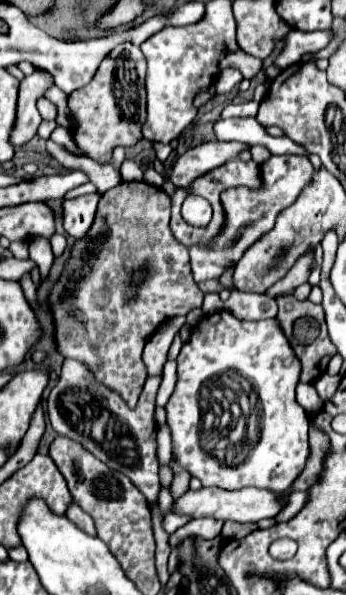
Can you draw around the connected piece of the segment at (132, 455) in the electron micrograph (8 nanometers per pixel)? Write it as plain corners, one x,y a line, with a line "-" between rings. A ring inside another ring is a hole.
66,359
60,379
48,395
48,415
54,431
82,443
108,467
130,477
130,481
142,491
150,505
158,501
162,487
156,461
156,425
152,421
158,385
158,377
148,377
136,409
128,409
120,395
100,385
82,363

